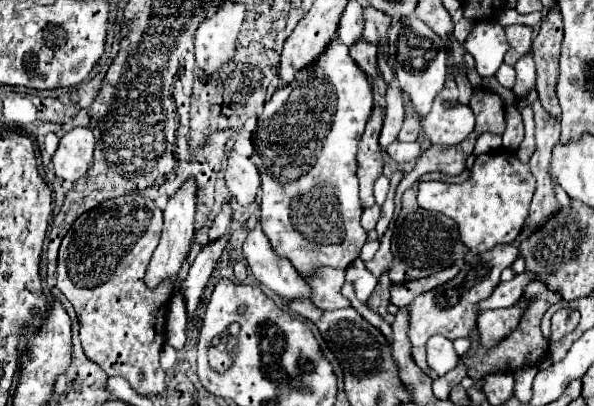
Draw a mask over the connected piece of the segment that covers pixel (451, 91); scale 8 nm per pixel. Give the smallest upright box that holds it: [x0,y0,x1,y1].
[421,75,475,147]

